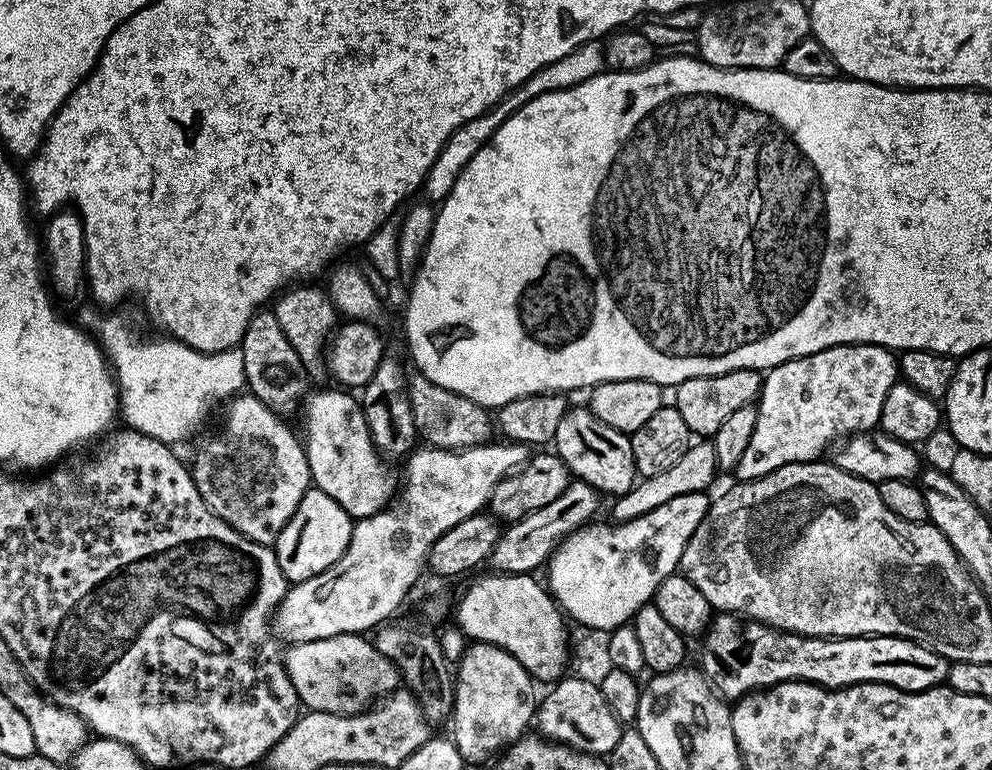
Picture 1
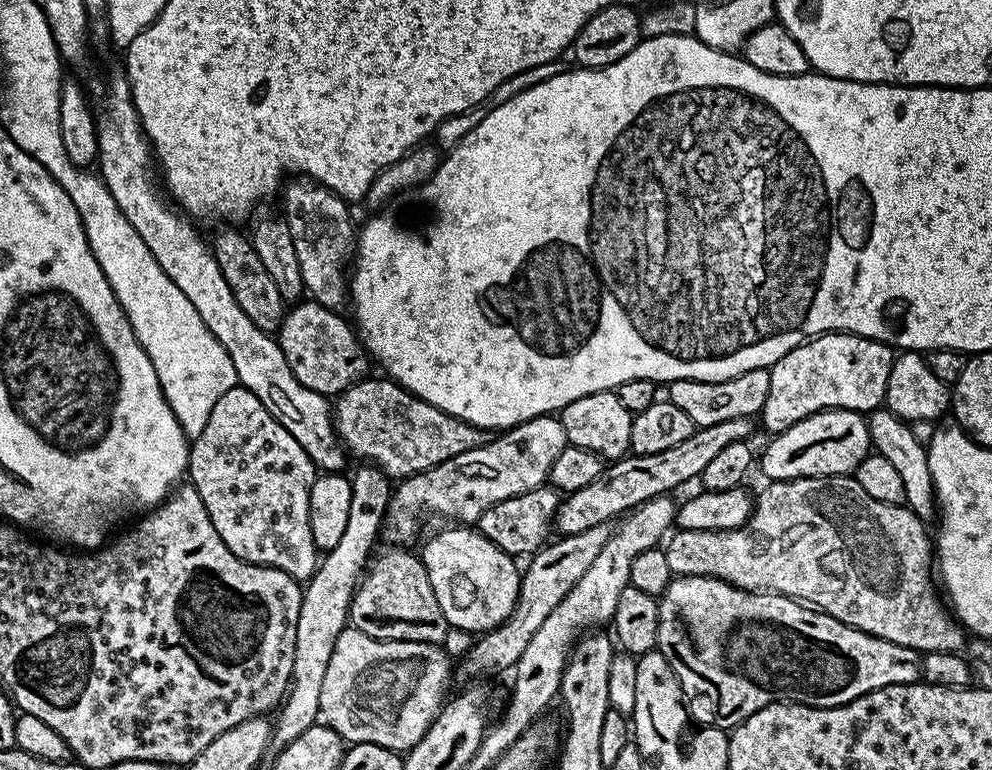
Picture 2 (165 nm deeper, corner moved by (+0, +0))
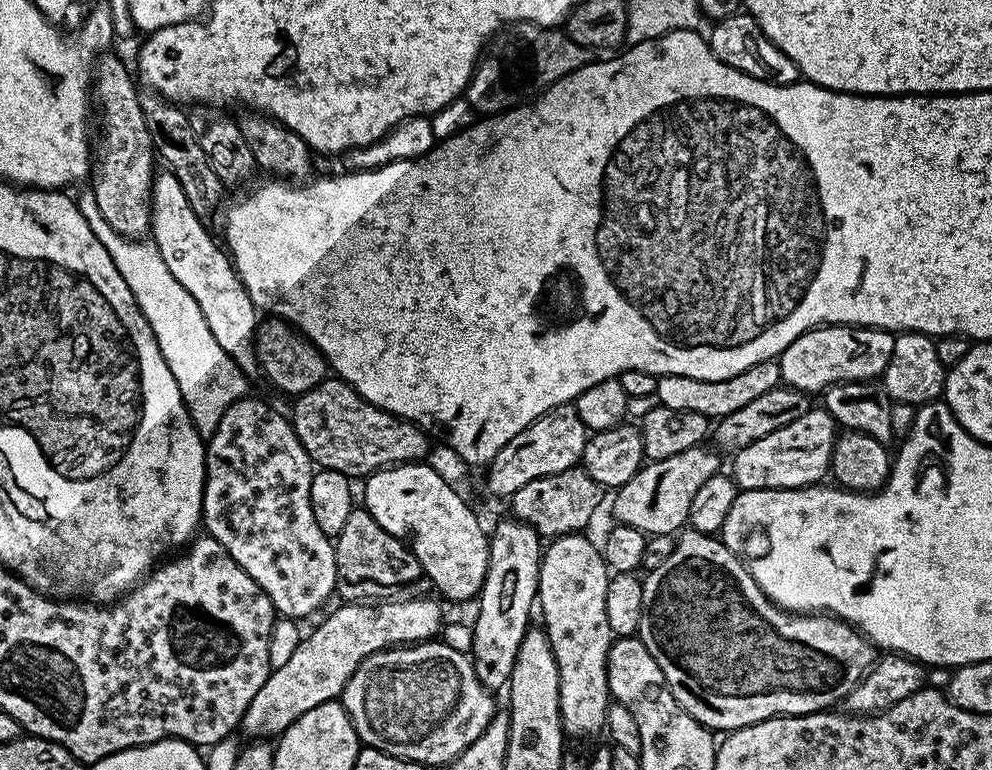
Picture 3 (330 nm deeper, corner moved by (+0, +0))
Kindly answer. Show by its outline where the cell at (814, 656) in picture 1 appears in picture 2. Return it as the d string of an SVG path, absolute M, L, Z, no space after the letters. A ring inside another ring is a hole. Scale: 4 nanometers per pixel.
M676 576L668 584L668 589L658 600L660 609L658 610L658 642L656 647L664 655L666 662L670 662L670 670L680 683L680 689L684 691L684 702L688 709L688 715L693 721L697 720L697 725L711 726L731 730L737 724L750 718L758 710L762 710L771 704L787 702L789 704L805 704L811 708L833 708L849 704L854 698L865 696L868 692L873 692L886 686L895 684L915 684L922 676L922 656L913 648L898 646L894 642L886 642L877 636L866 634L857 628L846 626L838 622L830 614L818 611L801 601L791 600L789 596L777 596L774 592L748 592L745 588L736 588L733 584L727 584L724 580L719 580L713 576Z

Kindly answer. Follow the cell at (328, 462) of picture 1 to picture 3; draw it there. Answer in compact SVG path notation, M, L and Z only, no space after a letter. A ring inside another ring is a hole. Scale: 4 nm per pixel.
M167 170L157 171L152 182L152 226L150 229L151 243L156 245L158 254L162 254L162 262L166 262L170 274L178 278L182 290L198 302L198 310L202 310L202 318L206 318L206 326L210 326L210 334L214 334L218 346L226 350L228 357L236 362L245 377L252 378L257 375L256 362L256 325L258 323L258 310L244 288L236 269L225 249L212 241L210 233L204 229L205 221L194 214L190 202L186 202L186 190L182 190L182 182L174 178L174 174Z

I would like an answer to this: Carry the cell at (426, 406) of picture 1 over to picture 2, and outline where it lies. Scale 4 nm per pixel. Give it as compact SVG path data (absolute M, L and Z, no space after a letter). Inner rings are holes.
M315 182L300 183L304 184L289 183L283 189L282 215L290 226L290 238L294 238L304 291L324 308L340 310L350 300L350 265L356 254L358 228L352 225L349 205L341 196Z

